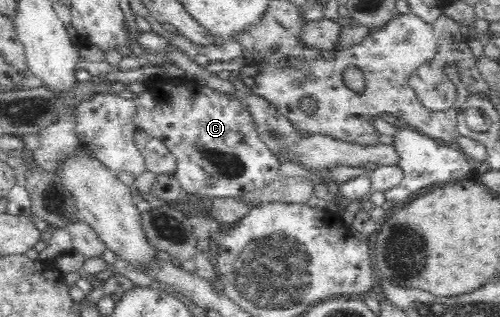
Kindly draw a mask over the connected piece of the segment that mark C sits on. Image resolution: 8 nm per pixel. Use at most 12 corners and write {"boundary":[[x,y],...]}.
{"boundary":[[185,76],[132,98],[184,194],[236,199],[282,178],[249,104]]}

